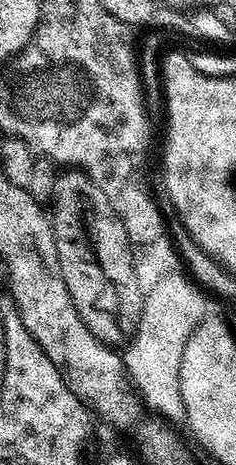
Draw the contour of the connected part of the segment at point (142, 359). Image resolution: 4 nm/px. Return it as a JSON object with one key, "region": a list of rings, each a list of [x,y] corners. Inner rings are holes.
{"region":[[[172,272],[161,276],[157,284],[146,287],[143,311],[134,338],[122,351],[123,366],[132,386],[148,410],[164,419],[183,418],[183,401],[179,388],[179,372],[183,348],[189,336],[208,317],[207,298],[199,286],[194,286],[185,275]]]}

